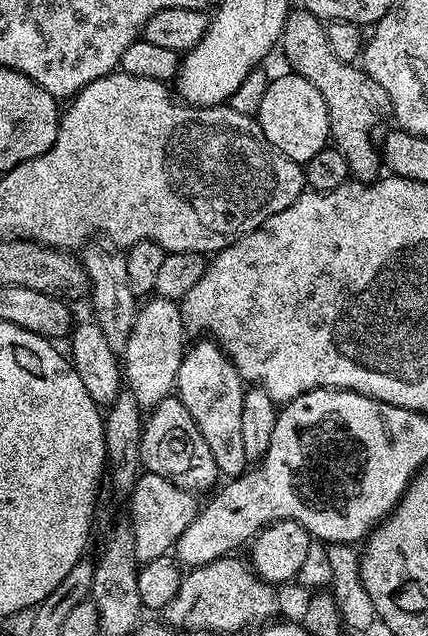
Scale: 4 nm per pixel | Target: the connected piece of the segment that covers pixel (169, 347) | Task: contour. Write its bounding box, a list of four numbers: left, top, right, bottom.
[121,296,187,410]

